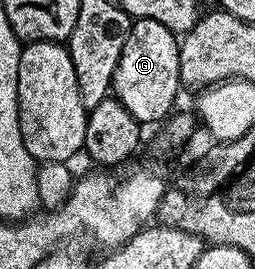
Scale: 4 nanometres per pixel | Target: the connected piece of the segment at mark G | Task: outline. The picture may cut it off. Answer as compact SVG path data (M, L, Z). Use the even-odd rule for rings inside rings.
M153 19L135 20L130 33L126 37L126 45L122 45L122 57L118 57L118 69L114 69L111 94L118 101L122 101L122 105L126 105L126 109L130 109L132 116L141 125L148 125L148 123L156 122L159 124L173 114L174 108L172 106L176 103L176 94L179 91L182 91L182 84L180 82L180 44L178 36L170 29L166 29L166 25L162 25Z

